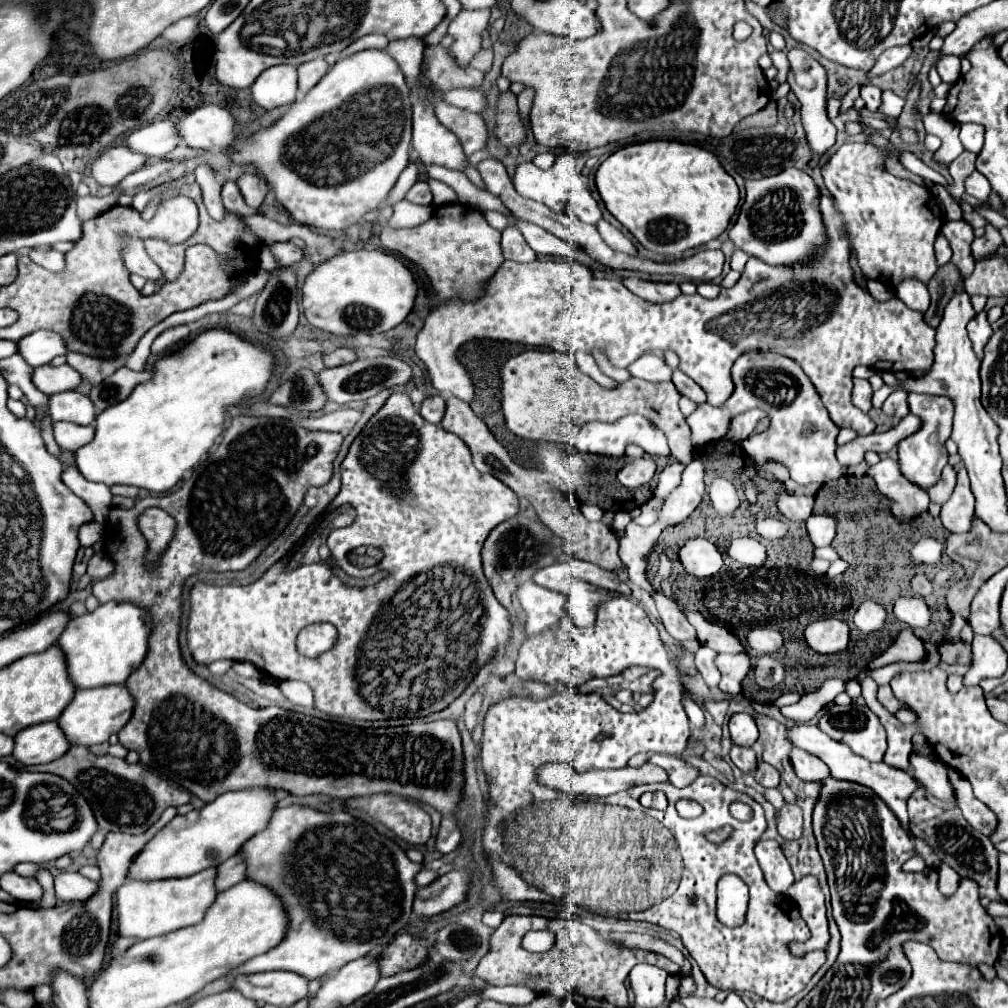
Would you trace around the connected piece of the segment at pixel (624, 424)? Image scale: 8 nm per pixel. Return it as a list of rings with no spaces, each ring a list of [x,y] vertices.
[[[624,415],[624,419],[618,419],[616,423],[594,423],[594,427],[584,425],[580,429],[580,439],[578,439],[576,449],[586,451],[586,453],[622,457],[630,443],[636,443],[638,447],[642,447],[646,453],[652,453],[652,455],[668,455],[670,453],[670,449],[666,445],[664,431],[660,431],[654,423],[646,421],[642,415]]]

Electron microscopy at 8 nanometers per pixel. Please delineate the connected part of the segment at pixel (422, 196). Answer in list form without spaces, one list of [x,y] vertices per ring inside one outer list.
[[[426,181],[414,183],[404,199],[410,201],[410,203],[416,203],[416,205],[430,205],[432,203],[432,193],[428,189],[428,183]]]

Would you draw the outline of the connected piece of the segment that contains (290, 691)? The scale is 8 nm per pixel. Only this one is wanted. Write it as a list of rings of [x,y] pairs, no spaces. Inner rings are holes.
[[[282,681],[280,691],[286,695],[288,701],[292,701],[294,705],[302,705],[302,707],[314,707],[314,699],[312,699],[312,689],[302,683],[302,681]]]

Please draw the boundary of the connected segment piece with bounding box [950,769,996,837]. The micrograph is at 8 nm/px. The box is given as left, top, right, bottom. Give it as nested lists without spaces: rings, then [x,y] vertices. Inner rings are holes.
[[[950,769],[950,779],[952,779],[952,785],[956,789],[956,795],[958,795],[958,807],[964,815],[964,819],[974,827],[978,829],[980,833],[984,833],[986,837],[990,837],[992,831],[996,831],[996,815],[992,815],[988,811],[988,807],[984,807],[984,803],[980,803],[974,793],[972,793],[972,787],[970,783],[958,775],[956,771]]]

